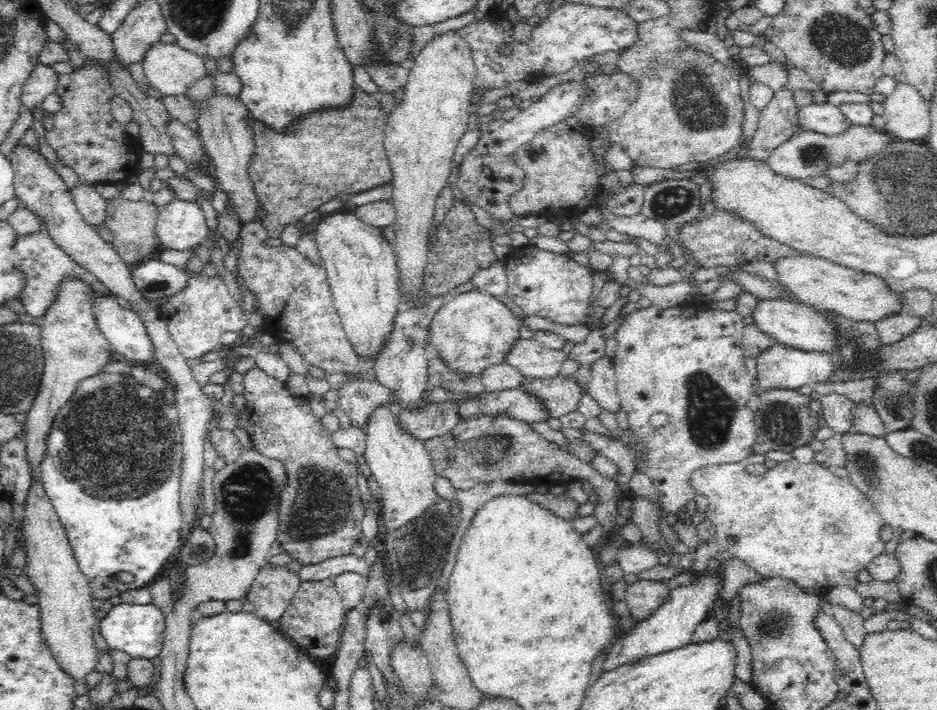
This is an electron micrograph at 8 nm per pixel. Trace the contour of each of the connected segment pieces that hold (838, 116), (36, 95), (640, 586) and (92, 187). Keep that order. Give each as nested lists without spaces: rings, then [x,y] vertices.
[[[824,102],[799,108],[798,127],[812,130],[826,136],[839,135],[847,131],[852,124],[838,106]]]
[[[38,63],[26,79],[21,92],[22,110],[36,109],[48,94],[55,92],[59,74],[52,69],[51,65]]]
[[[640,578],[632,585],[628,585],[625,602],[629,614],[637,622],[652,616],[653,612],[668,598],[670,588],[662,581],[651,581],[647,578]]]
[[[78,184],[71,193],[84,220],[92,227],[105,223],[107,200],[96,191],[96,184]]]

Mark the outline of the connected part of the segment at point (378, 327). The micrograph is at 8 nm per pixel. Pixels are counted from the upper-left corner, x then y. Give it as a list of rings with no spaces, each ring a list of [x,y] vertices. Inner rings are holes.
[[[354,213],[325,214],[310,230],[315,235],[333,302],[348,339],[360,357],[376,358],[386,346],[394,328],[394,318],[402,307],[393,243],[383,237],[381,227],[364,224]]]

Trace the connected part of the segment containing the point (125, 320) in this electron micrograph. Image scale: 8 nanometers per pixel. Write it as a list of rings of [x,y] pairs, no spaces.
[[[96,293],[93,298],[98,329],[112,349],[127,360],[148,366],[156,362],[152,341],[140,317],[122,308],[114,295]]]

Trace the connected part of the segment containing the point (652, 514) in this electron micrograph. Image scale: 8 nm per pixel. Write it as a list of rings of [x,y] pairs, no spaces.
[[[640,495],[632,498],[631,505],[632,524],[636,524],[642,531],[642,541],[645,544],[658,544],[663,542],[662,533],[658,527],[658,511],[654,504]]]

